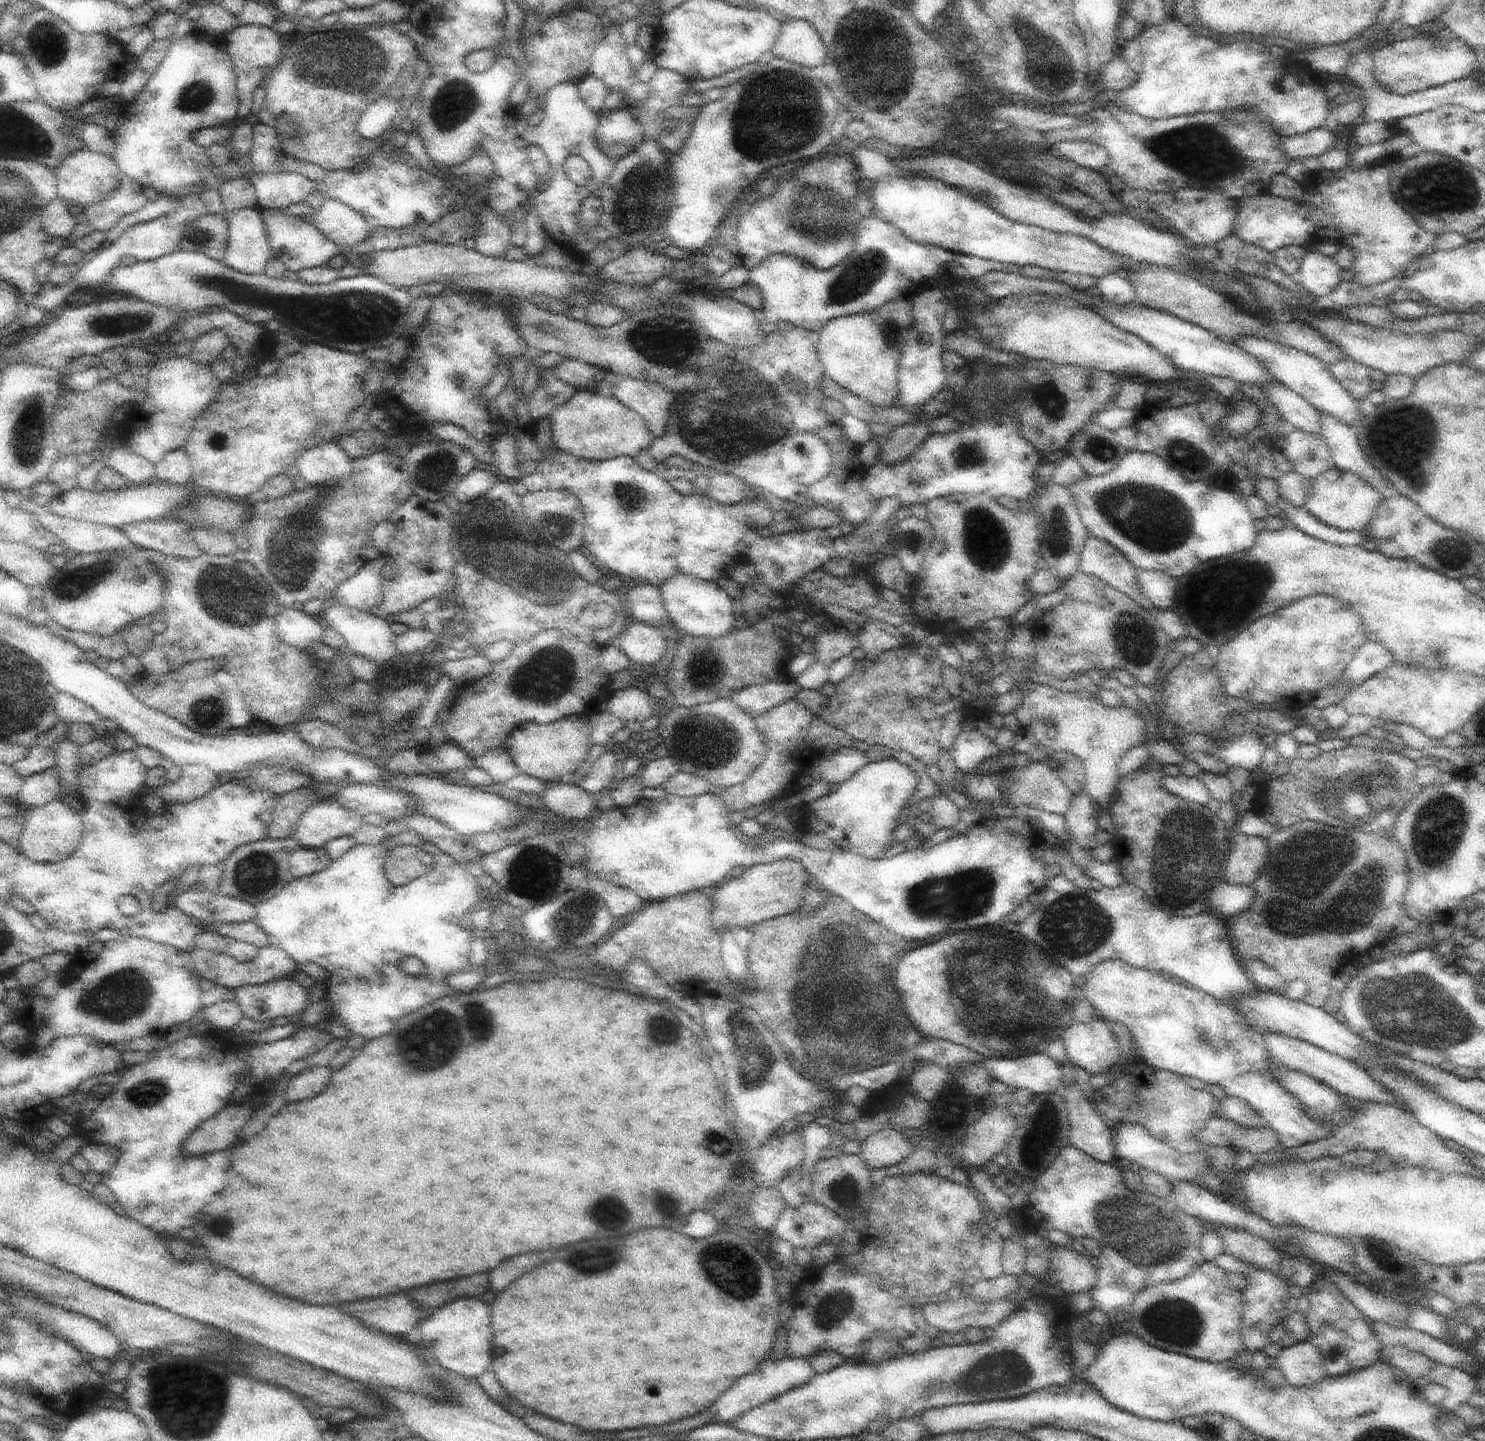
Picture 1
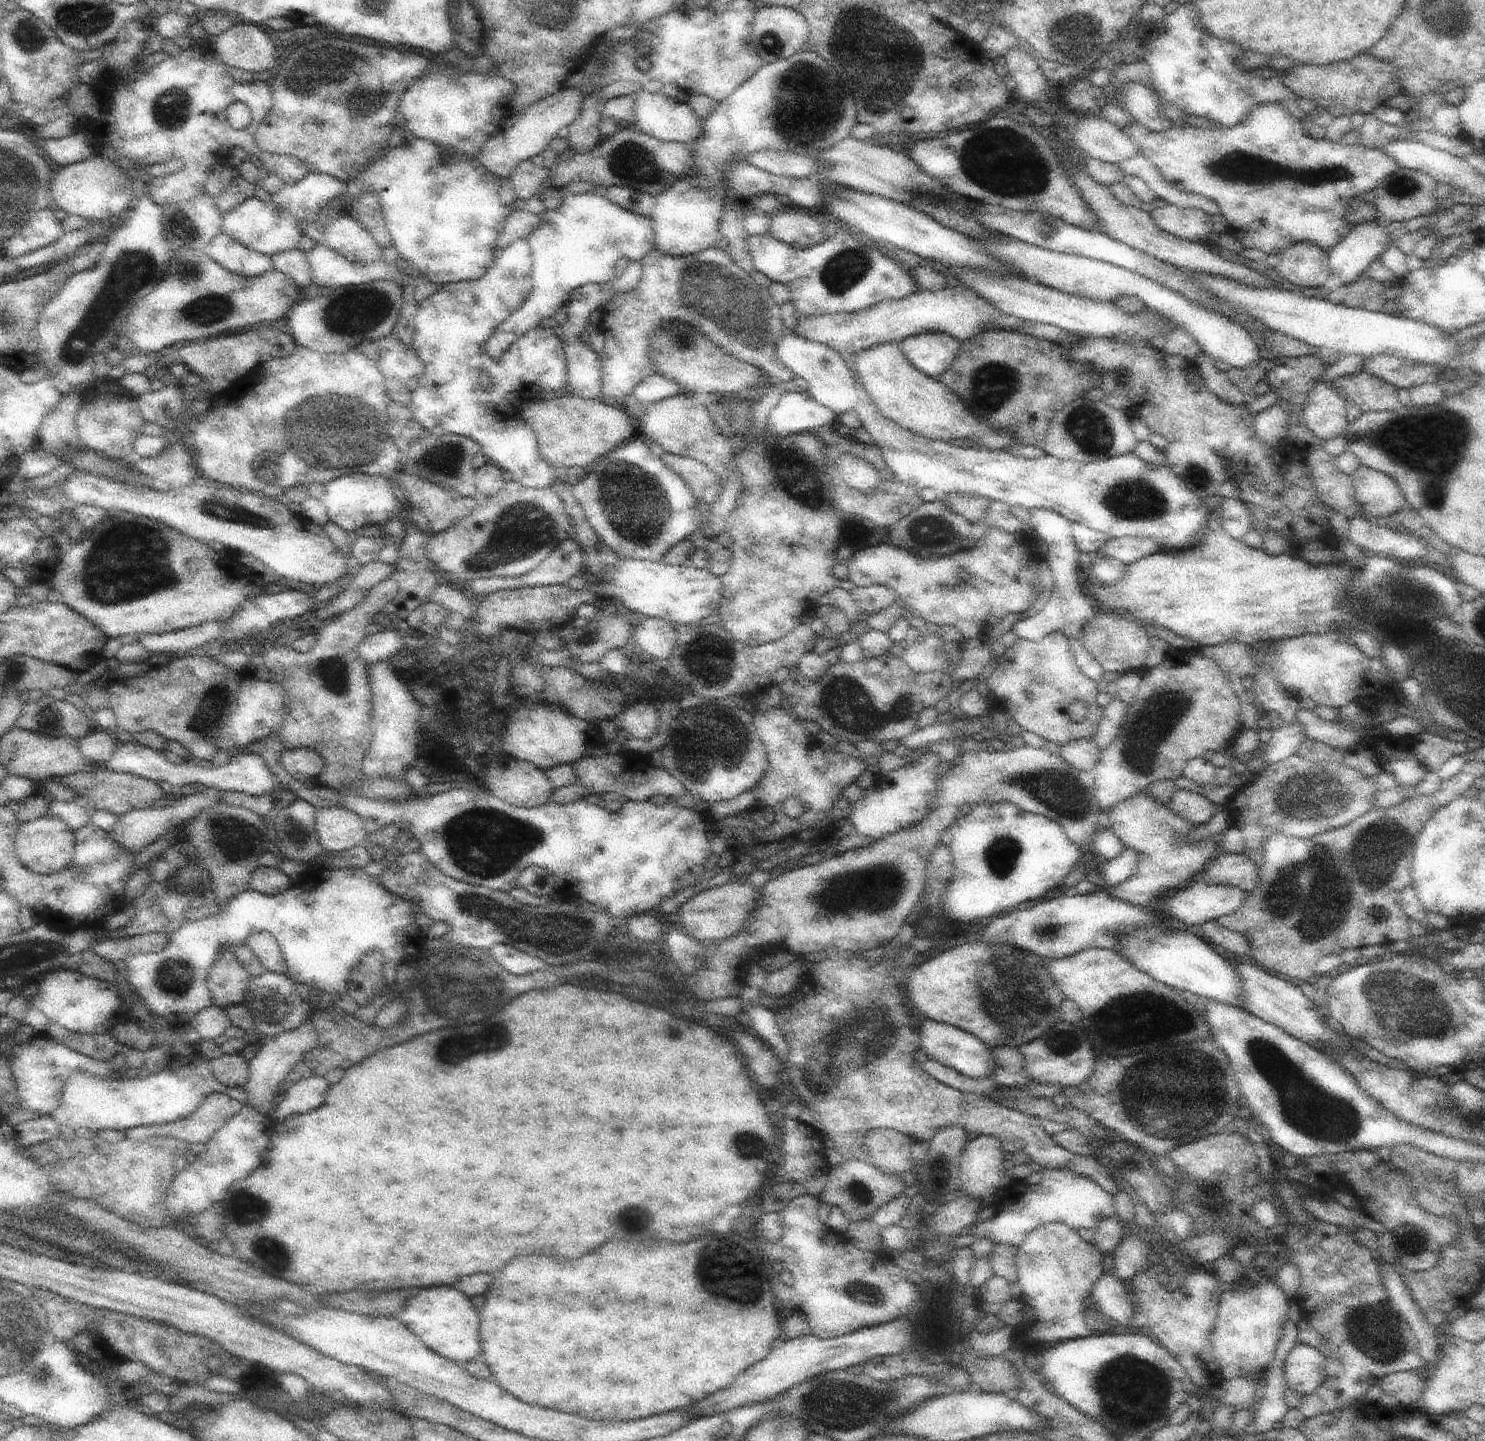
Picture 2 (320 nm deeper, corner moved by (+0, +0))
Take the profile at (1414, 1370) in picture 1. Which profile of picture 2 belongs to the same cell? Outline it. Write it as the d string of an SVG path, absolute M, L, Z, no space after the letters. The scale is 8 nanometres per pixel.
M1396 1371L1379 1382L1384 1394L1398 1398L1404 1407L1416 1406L1422 1402L1425 1381L1413 1371Z

